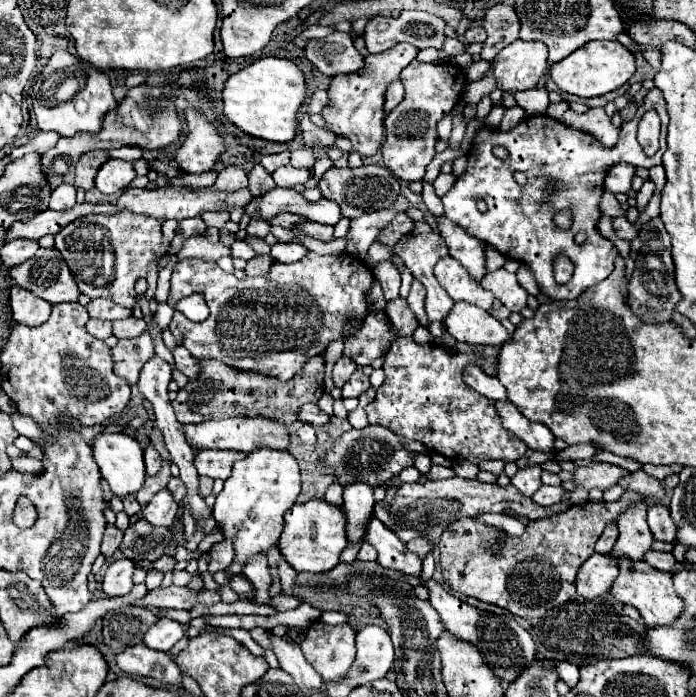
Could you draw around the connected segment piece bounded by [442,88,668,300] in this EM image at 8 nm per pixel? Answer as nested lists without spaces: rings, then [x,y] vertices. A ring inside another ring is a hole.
[[[652,88],[638,108],[632,122],[624,122],[620,128],[620,140],[614,148],[604,148],[594,136],[574,130],[550,116],[528,116],[510,132],[502,132],[498,128],[484,126],[476,132],[472,148],[468,152],[468,168],[456,180],[456,184],[442,196],[444,216],[468,230],[478,240],[494,246],[504,256],[526,264],[542,290],[552,300],[572,300],[578,298],[584,288],[594,286],[608,278],[614,270],[614,260],[618,256],[616,246],[606,240],[596,224],[600,218],[598,202],[604,192],[606,170],[628,162],[632,166],[652,168],[662,162],[662,154],[666,152],[666,126],[668,112],[666,100],[658,88]],[[656,110],[662,120],[660,134],[660,150],[654,156],[646,156],[642,146],[636,140],[636,128],[644,112]],[[494,146],[504,146],[508,150],[508,158],[500,160],[492,154]],[[514,172],[524,172],[528,182],[518,186],[514,180]],[[476,200],[484,200],[488,210],[476,212]],[[558,210],[572,210],[574,222],[570,230],[560,230],[552,222],[552,214]],[[586,232],[586,240],[576,244],[576,234]],[[564,252],[574,264],[574,276],[566,286],[554,282],[552,276],[552,260]]]

